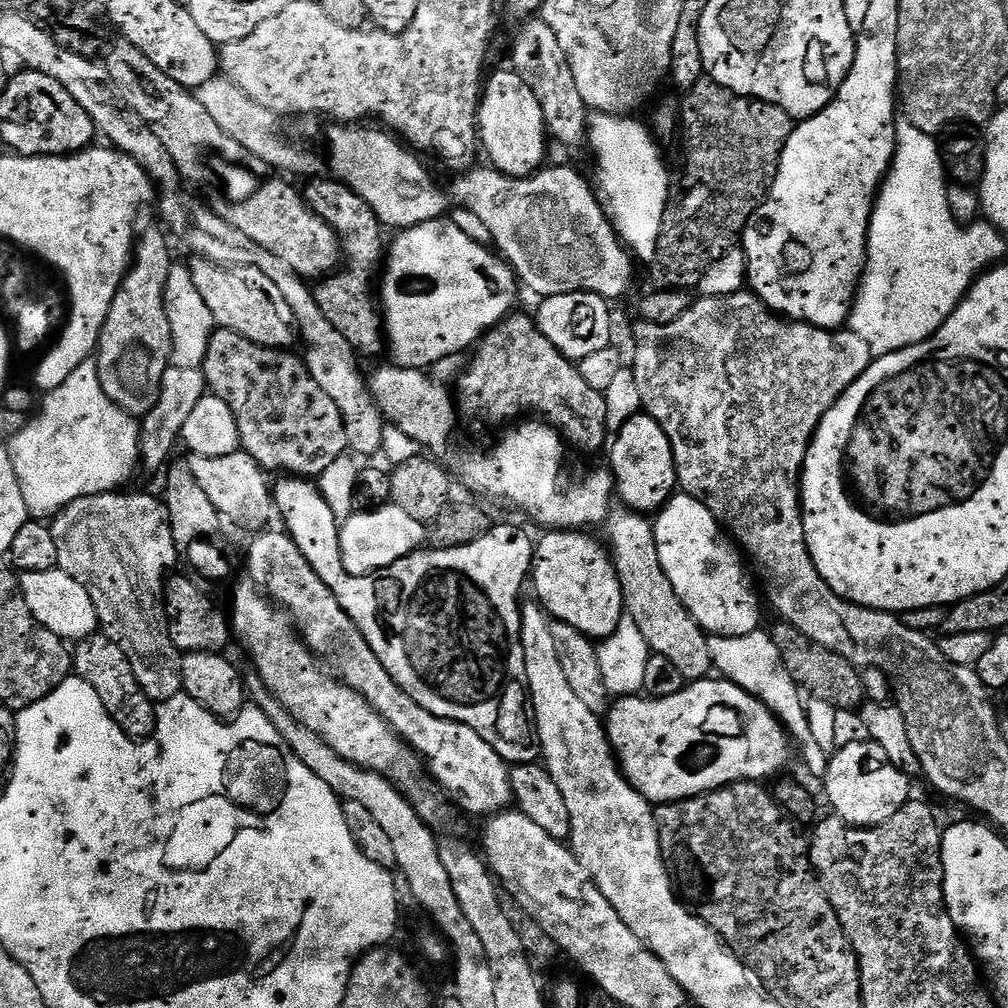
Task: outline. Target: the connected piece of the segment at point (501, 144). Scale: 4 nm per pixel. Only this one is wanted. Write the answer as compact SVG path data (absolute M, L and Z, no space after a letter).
M514 70L496 72L487 77L482 88L478 113L478 140L482 152L489 156L491 167L507 176L531 176L545 163L550 137L544 127L544 115L534 90L522 82Z

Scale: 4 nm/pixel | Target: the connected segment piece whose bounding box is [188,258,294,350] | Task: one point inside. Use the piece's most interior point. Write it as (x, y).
(237, 301)

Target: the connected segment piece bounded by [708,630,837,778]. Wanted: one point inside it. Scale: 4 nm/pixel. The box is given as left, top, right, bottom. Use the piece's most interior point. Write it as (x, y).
(751, 661)

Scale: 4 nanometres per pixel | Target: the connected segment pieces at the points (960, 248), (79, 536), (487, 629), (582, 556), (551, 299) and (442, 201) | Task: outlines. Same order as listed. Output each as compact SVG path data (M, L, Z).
M907 122L897 123L896 153L892 155L892 166L888 169L888 175L885 176L884 183L880 186L880 195L876 197L876 206L872 210L872 221L868 223L868 239L874 245L874 259L864 265L864 279L860 281L860 287L857 291L850 317L851 331L856 332L858 338L862 338L862 342L866 342L870 346L873 357L885 356L891 352L897 352L903 348L921 344L923 340L929 340L948 321L950 314L954 314L954 310L960 305L960 301L968 295L968 290L972 287L977 277L985 270L1001 263L1005 259L1005 237L1001 236L991 224L987 222L975 224L975 222L972 222L965 226L956 221L950 212L950 206L947 204L949 185L946 183L942 148L939 148L935 144L936 142L933 137L926 135L922 130L918 130L913 124Z
M117 490L115 492L103 492L102 494L94 494L86 498L78 498L74 502L70 502L63 510L57 512L51 521L50 527L54 534L54 543L58 546L58 567L66 574L70 574L70 578L74 578L78 582L82 582L82 586L86 586L86 590L90 594L90 598L94 602L94 610L99 627L102 629L103 635L107 636L115 642L126 654L129 659L130 666L133 667L134 677L137 678L139 686L153 702L163 702L181 695L184 683L182 682L182 653L176 649L174 642L168 633L168 615L164 613L164 581L166 577L173 571L172 568L178 559L176 543L174 542L174 534L172 533L172 523L170 522L170 514L168 508L164 505L163 499L152 496L143 496L140 492L128 492L129 490Z
M285 475L277 480L280 481L277 484L275 481L274 484L274 504L278 509L279 519L280 516L284 519L283 527L298 546L298 550L302 550L306 562L310 562L310 566L314 566L314 572L318 574L318 578L322 578L322 582L326 582L326 586L330 586L334 598L338 598L342 610L346 610L346 614L350 614L354 626L358 626L358 630L362 630L362 638L366 638L370 650L374 650L378 662L382 662L382 666L386 666L386 670L394 678L394 682L398 682L398 686L406 694L410 694L410 698L414 698L414 702L418 702L418 706L430 710L430 714L470 726L470 730L474 730L482 738L486 738L486 742L490 742L490 746L494 746L496 753L509 765L537 763L541 759L542 753L536 721L532 715L532 696L528 692L526 658L520 641L520 610L522 607L520 591L523 590L524 579L527 578L528 571L532 568L531 538L516 524L497 523L482 538L478 538L466 546L438 548L427 550L428 552L417 550L411 552L406 558L394 562L388 568L372 572L369 576L351 576L342 562L340 553L340 524L334 510L330 510L330 506L326 506L326 498L322 498L319 487L311 479L299 476Z
M548 530L543 534L545 536L536 548L536 588L544 595L544 611L553 621L561 620L574 626L574 630L592 637L593 641L604 641L618 630L621 620L626 616L622 586L609 549L584 530Z
M571 292L557 296L545 296L539 301L540 309L534 312L536 324L558 346L558 350L568 360L578 362L595 354L597 350L609 347L612 340L612 312L609 301L598 294Z
M332 127L336 128L328 132L328 152L326 151L331 175L354 190L354 194L366 198L366 202L370 202L370 210L374 210L381 224L389 229L403 230L422 222L441 219L449 211L447 194L436 185L435 178L424 169L423 162L414 156L416 154L395 135L379 127Z

